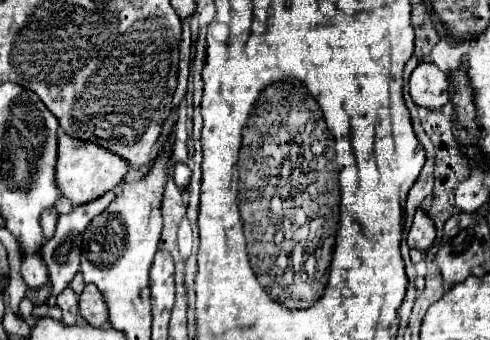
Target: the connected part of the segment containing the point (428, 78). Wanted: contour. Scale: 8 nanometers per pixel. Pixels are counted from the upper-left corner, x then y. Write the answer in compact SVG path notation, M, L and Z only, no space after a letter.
M422 62L410 76L410 96L414 104L438 110L448 102L448 76L432 62Z

